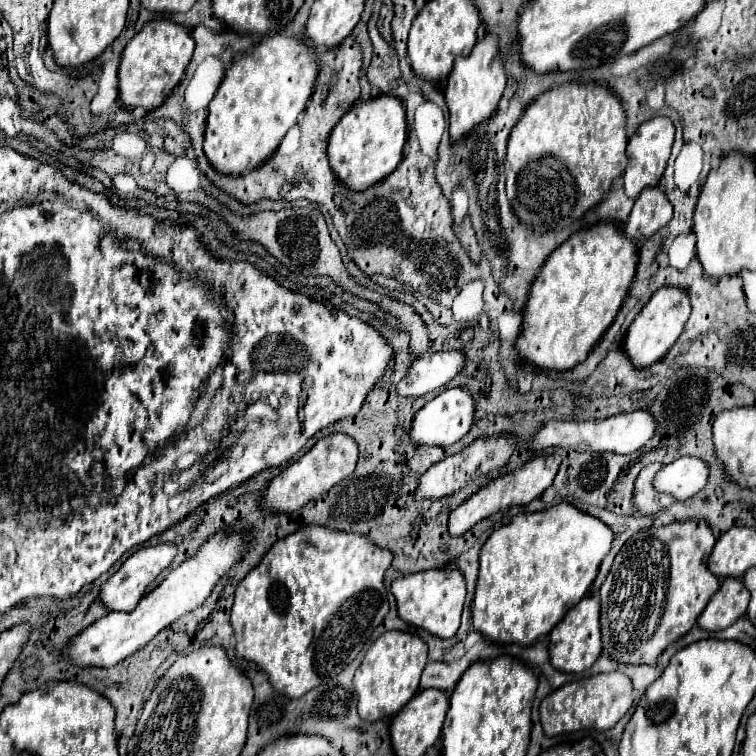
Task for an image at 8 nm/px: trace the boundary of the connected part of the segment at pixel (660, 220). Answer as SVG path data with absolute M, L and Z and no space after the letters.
M647 187L635 199L635 207L625 225L625 235L639 243L651 237L663 225L667 225L671 217L673 217L673 207L667 195L659 187Z

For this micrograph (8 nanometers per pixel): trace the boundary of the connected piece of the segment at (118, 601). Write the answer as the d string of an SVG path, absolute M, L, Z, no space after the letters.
M159 543L155 547L143 547L139 551L135 551L121 567L115 575L109 577L109 581L101 587L101 593L99 593L99 599L103 601L103 605L111 611L129 611L131 607L135 607L139 603L139 599L145 595L147 591L147 585L151 581L155 581L155 577L165 571L171 561L175 559L177 555L177 545L175 543Z

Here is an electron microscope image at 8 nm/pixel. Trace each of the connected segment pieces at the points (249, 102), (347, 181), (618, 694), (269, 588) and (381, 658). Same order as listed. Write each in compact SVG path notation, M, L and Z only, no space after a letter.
M285 35L265 37L251 53L235 61L213 101L205 127L205 155L217 171L239 175L269 159L285 133L297 123L317 79L317 55L305 41Z
M377 95L363 103L355 103L343 119L339 119L331 131L327 155L337 179L353 191L363 191L395 171L403 157L405 141L407 123L403 103L391 95Z
M611 671L611 673L599 673L599 675L591 675L591 677L567 683L551 691L541 701L539 713L541 713L545 735L553 737L557 733L569 733L569 731L581 731L581 729L607 731L631 709L631 705L633 705L631 679L627 679L627 675L619 671Z
M319 525L301 527L291 537L275 543L259 567L237 585L231 609L231 625L237 635L237 657L257 663L277 691L299 699L313 687L341 673L363 649L373 629L389 611L383 575L393 555L379 549L367 535L335 531Z
M387 631L369 647L361 667L355 673L355 691L359 695L359 715L365 721L395 715L419 691L421 671L427 665L427 645L421 637L407 631Z

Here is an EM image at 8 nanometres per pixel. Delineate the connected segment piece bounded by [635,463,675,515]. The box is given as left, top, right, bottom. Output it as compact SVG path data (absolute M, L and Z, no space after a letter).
M653 463L647 465L645 469L641 469L637 481L635 481L635 505L639 507L641 515L653 515L661 509L667 509L671 503L675 503L675 499L667 493L659 493L653 487L653 479L655 475L661 471L661 463Z

